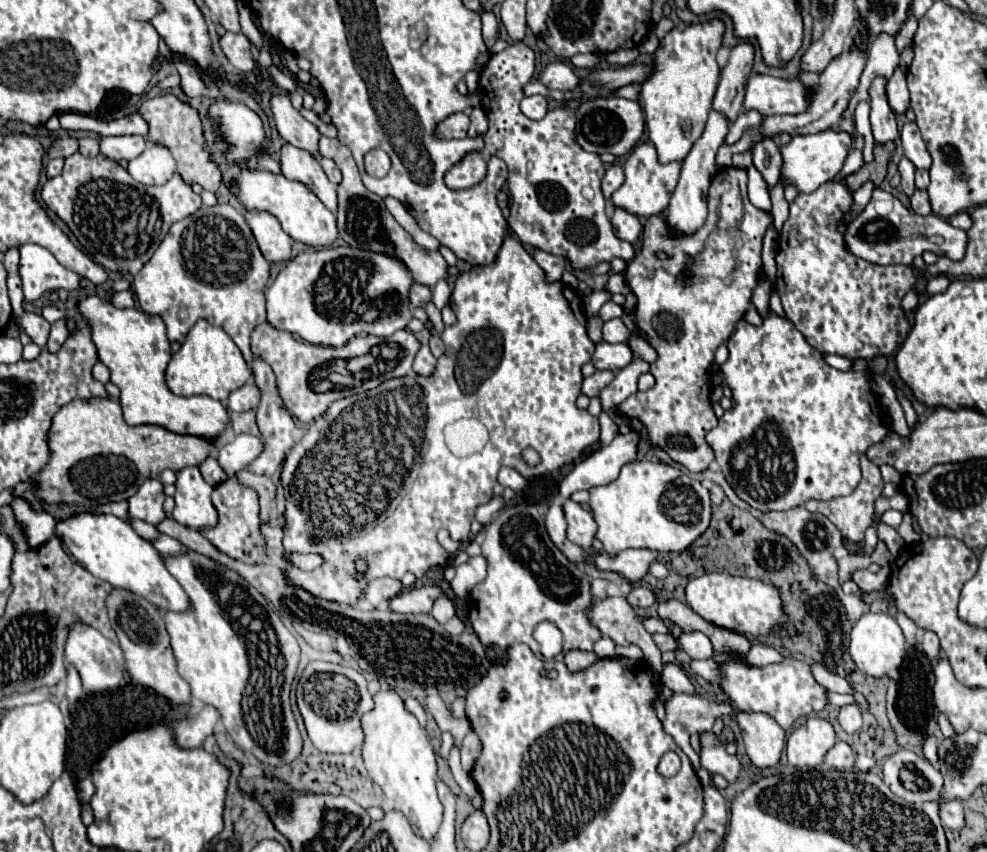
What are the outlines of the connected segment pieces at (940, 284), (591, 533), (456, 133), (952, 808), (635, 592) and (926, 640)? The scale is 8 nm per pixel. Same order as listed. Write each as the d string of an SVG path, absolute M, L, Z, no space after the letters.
M945 276L933 277L926 286L926 292L929 294L938 294L944 292L950 284L950 280Z
M565 500L563 510L565 510L567 524L569 524L567 538L571 542L575 542L577 546L581 546L583 550L589 550L591 542L595 538L595 532L597 532L597 524L593 520L593 514L587 512L583 506L579 506L573 500Z
M463 112L451 114L437 126L437 134L441 138L465 138L467 130L469 130L469 116Z
M953 800L953 802L945 802L941 804L941 820L943 820L943 826L951 828L951 830L961 830L965 826L965 816L963 816L963 806L959 800Z
M645 586L633 588L633 590L629 592L629 596L627 596L627 602L629 602L631 606L639 606L639 608L649 608L655 600L657 600L657 598L655 598L653 590L649 590L649 588L645 588Z
M925 630L921 644L923 644L923 652L925 652L929 658L937 658L937 656L939 656L939 638L935 636L935 632Z

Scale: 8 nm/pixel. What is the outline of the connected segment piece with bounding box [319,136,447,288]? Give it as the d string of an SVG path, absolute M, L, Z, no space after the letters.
M321 136L319 152L323 158L333 160L343 174L343 182L339 184L339 210L337 210L339 236L351 248L363 248L369 252L383 252L385 256L395 256L397 260L401 260L407 266L415 284L427 284L429 288L435 288L435 284L447 276L447 262L443 260L443 256L437 250L427 250L427 248L415 244L411 234L407 230L403 230L397 224L397 220L391 216L391 212L385 208L383 198L375 196L373 192L369 192L363 186L357 164L347 146L343 146L337 138Z

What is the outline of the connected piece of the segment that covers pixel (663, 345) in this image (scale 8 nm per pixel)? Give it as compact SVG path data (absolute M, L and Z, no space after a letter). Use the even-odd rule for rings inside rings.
M730 166L715 174L709 190L713 186L721 198L721 222L709 236L703 252L695 256L685 268L669 268L669 264L663 264L657 258L657 252L665 250L665 222L663 216L651 216L645 222L643 246L637 256L637 262L641 262L647 272L629 272L629 266L625 270L625 282L637 296L637 334L657 350L657 360L651 364L651 374L657 382L651 390L629 396L617 408L627 418L641 420L647 430L649 444L665 450L689 472L707 470L715 458L711 446L705 442L705 434L717 424L709 400L709 370L715 358L715 350L733 334L735 324L743 318L751 300L751 292L731 292L727 284L729 274L735 268L731 236L737 234L743 206L747 206L747 202L751 204L747 196L747 183L748 175L743 169ZM723 170L731 176L723 176ZM741 186L745 192L739 190Z

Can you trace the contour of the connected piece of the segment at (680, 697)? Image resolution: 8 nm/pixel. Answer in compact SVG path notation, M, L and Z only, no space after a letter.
M659 684L659 698L665 702L663 730L675 740L675 744L688 756L694 768L693 748L689 736L695 732L712 732L713 722L719 716L731 716L733 708L727 702L711 702L701 696L673 692L665 684Z

